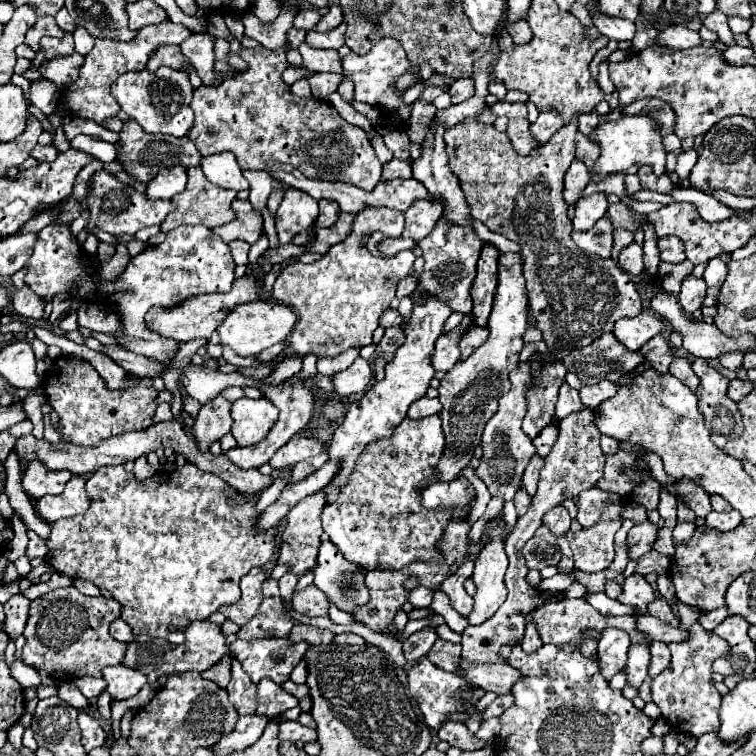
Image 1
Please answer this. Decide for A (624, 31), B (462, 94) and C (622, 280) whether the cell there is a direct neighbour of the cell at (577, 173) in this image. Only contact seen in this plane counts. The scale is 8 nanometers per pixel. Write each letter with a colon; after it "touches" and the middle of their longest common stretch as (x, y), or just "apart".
A: apart
B: apart
C: touches (563, 182)

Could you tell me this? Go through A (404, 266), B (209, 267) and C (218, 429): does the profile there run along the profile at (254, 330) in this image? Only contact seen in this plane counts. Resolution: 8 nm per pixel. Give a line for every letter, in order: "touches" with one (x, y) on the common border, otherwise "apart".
A: touches (287, 307)
B: apart
C: apart

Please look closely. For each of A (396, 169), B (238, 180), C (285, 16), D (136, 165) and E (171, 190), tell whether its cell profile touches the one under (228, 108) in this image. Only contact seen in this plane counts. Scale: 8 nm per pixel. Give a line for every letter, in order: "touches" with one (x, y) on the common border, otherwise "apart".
A: touches (380, 173)
B: touches (231, 153)
C: touches (272, 49)
D: touches (195, 145)
E: apart

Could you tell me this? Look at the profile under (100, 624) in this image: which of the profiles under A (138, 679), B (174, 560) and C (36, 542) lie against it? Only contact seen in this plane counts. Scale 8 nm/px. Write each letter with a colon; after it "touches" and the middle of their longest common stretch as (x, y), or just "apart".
A: touches (109, 665)
B: touches (119, 603)
C: apart

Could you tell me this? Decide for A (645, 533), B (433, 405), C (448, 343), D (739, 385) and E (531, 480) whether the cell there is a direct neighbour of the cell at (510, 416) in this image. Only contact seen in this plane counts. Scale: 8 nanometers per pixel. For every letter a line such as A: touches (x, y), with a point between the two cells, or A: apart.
A: apart
B: apart
C: apart
D: apart
E: touches (524, 469)

